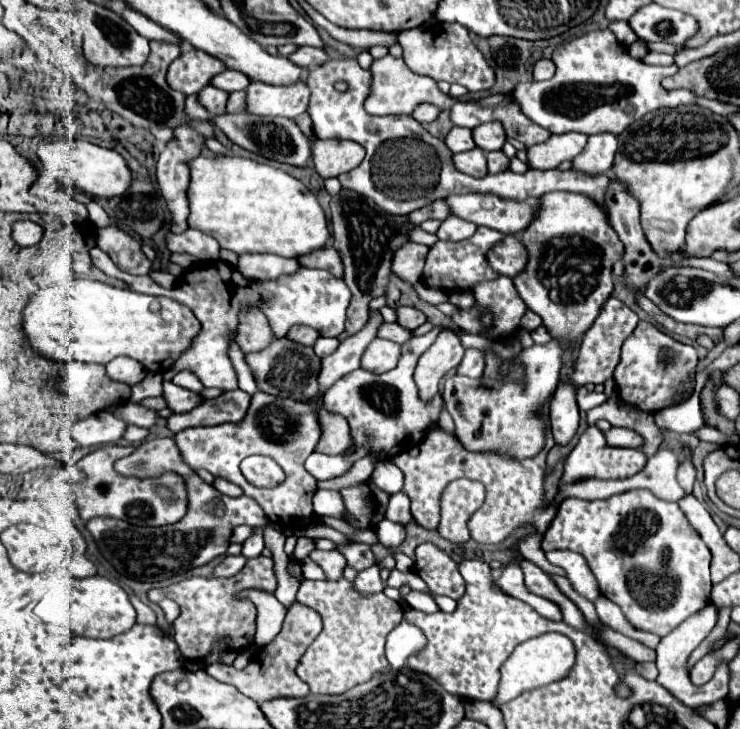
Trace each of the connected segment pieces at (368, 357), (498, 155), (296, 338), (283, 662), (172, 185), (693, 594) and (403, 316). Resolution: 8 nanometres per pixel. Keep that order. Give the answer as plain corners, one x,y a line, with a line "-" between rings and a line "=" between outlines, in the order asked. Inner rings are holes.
374,339
362,355
362,367
372,373
386,373
396,367
400,359
400,345
386,339
=
490,151
488,153
488,171
490,173
500,173
510,167
510,159
502,151
=
292,327
286,337
288,337
290,341
294,341
294,343
312,345
312,343
316,343
316,339
320,337
320,333
318,333
316,329
312,329
312,327
=
294,603
286,613
282,631
276,635
276,639
270,645
266,645
258,651
258,657
254,657
246,669
230,671
230,667
226,667
226,665
212,663
206,667
206,673
218,681
234,685
238,691
242,691
246,697
254,699
256,703
264,703
264,701
276,699
276,697
306,697
308,685
296,675
296,665
298,665
300,657
304,655
306,647
312,645
314,639
320,635
320,631
322,631
320,615
300,603
=
182,125
182,127
176,127
174,129
174,135
176,139
170,141
164,151
160,153
160,159
158,159
158,167
156,167
156,179
158,179
158,187
160,187
160,193
164,195
166,203
168,203
168,209
172,213
172,233
182,233
184,227
188,227
188,197
186,197
186,191
188,191
188,179
190,179
190,161
200,155
200,149
202,149
202,135
198,135
192,127
188,125
=
648,489
626,491
604,501
562,501
556,511
556,519
552,519
548,531
542,537
542,549
568,549
580,553
586,559
594,577
598,579
600,593
620,605
624,615
636,629
650,631
660,637
668,635
692,613
706,607
710,599
712,583
708,567
712,555
708,547
702,543
700,535
696,535
694,527
688,523
678,503
662,501
=
398,307
396,313
398,313
398,325
402,325
404,329
412,331
426,323
426,315
414,307

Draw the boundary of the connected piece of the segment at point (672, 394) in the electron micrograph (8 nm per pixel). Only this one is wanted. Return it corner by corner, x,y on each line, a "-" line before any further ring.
640,321
638,327
632,331
632,335
624,341
624,345
622,345
622,359
620,359
620,363
618,363
616,371
614,371
614,381
616,381
616,387
618,387
618,397
626,405
632,405
632,407
636,407
640,411
648,411
648,413
656,413
660,409
672,407
672,405
678,403
678,397
688,399
694,393
696,381
692,377
694,377
696,363
698,363
696,347
684,345
684,343
672,339
670,335
658,331
652,323

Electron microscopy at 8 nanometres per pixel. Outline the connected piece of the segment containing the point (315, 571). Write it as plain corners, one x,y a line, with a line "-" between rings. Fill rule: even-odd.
306,557
300,561
302,574
306,579
320,579
320,581
324,581
324,571
316,565
316,563
312,563
312,559

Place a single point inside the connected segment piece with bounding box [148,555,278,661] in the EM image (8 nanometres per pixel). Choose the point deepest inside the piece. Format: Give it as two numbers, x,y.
211,615

